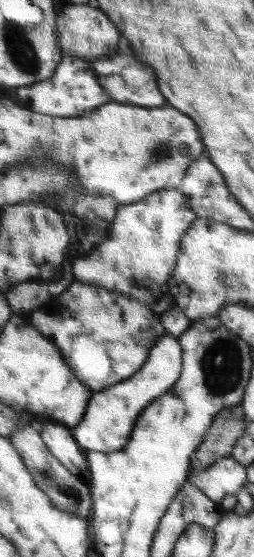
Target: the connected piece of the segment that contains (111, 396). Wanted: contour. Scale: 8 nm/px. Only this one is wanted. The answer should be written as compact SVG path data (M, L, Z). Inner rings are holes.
M170 334L156 340L149 349L148 358L139 372L131 378L111 387L94 391L88 400L84 418L72 427L74 439L85 451L118 452L122 450L132 434L132 428L141 412L154 399L166 394L181 376L182 349L178 338Z

